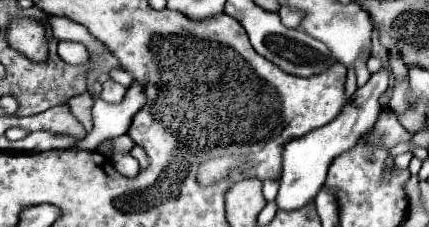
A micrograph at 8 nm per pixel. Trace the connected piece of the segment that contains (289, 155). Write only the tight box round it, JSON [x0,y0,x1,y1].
[275,68,389,210]

